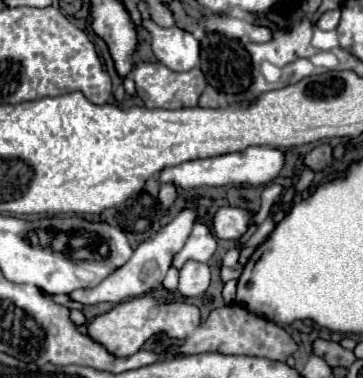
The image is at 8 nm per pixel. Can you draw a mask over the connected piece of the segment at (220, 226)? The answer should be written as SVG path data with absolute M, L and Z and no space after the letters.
M222 207L212 219L212 229L218 239L238 241L252 223L252 211L242 207Z

